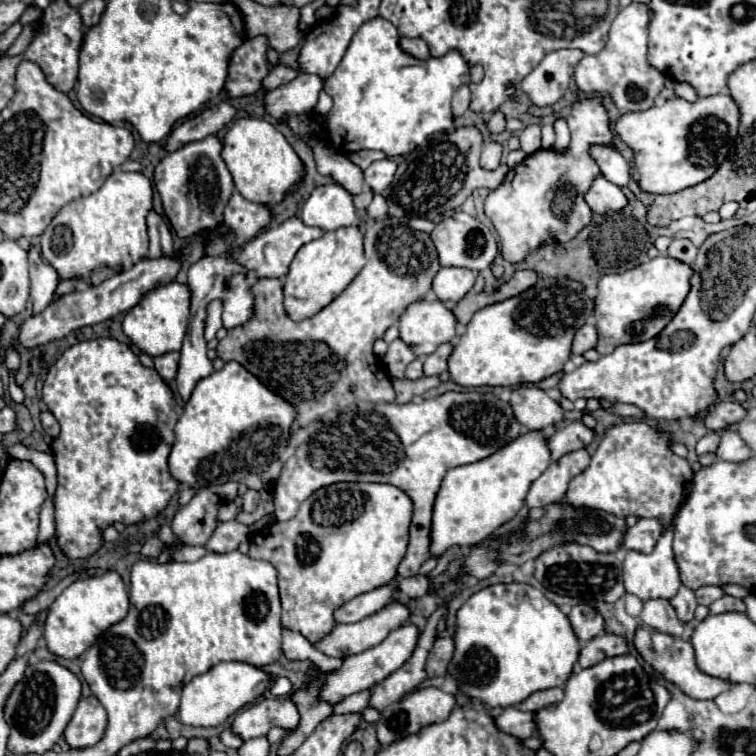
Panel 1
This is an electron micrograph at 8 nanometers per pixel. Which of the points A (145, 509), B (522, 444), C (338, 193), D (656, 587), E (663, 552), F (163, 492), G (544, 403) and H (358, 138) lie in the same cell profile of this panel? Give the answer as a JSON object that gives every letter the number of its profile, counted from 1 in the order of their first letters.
{"A":1,"B":2,"C":3,"D":4,"E":4,"F":1,"G":5,"H":6}

